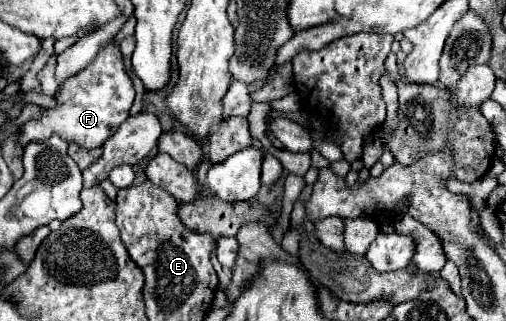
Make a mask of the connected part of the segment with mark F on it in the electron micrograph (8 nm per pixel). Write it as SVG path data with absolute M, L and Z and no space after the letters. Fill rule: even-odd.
M110 42L106 48L100 50L96 60L82 70L80 74L68 78L62 86L62 90L56 94L56 108L46 110L46 114L40 120L30 120L20 130L20 144L26 146L30 142L38 142L44 138L50 138L54 132L60 134L66 142L78 142L80 146L96 148L110 138L118 126L128 118L132 102L134 102L134 86L130 76L124 70L120 48Z

